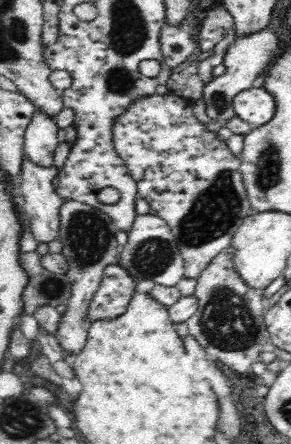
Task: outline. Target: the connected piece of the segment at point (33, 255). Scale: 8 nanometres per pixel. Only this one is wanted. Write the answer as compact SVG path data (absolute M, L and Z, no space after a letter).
M36 250L32 252L18 252L20 264L28 275L28 284L24 286L23 310L29 315L37 312L43 305L60 308L67 304L71 296L70 281L66 276L56 276L42 265L40 255Z

